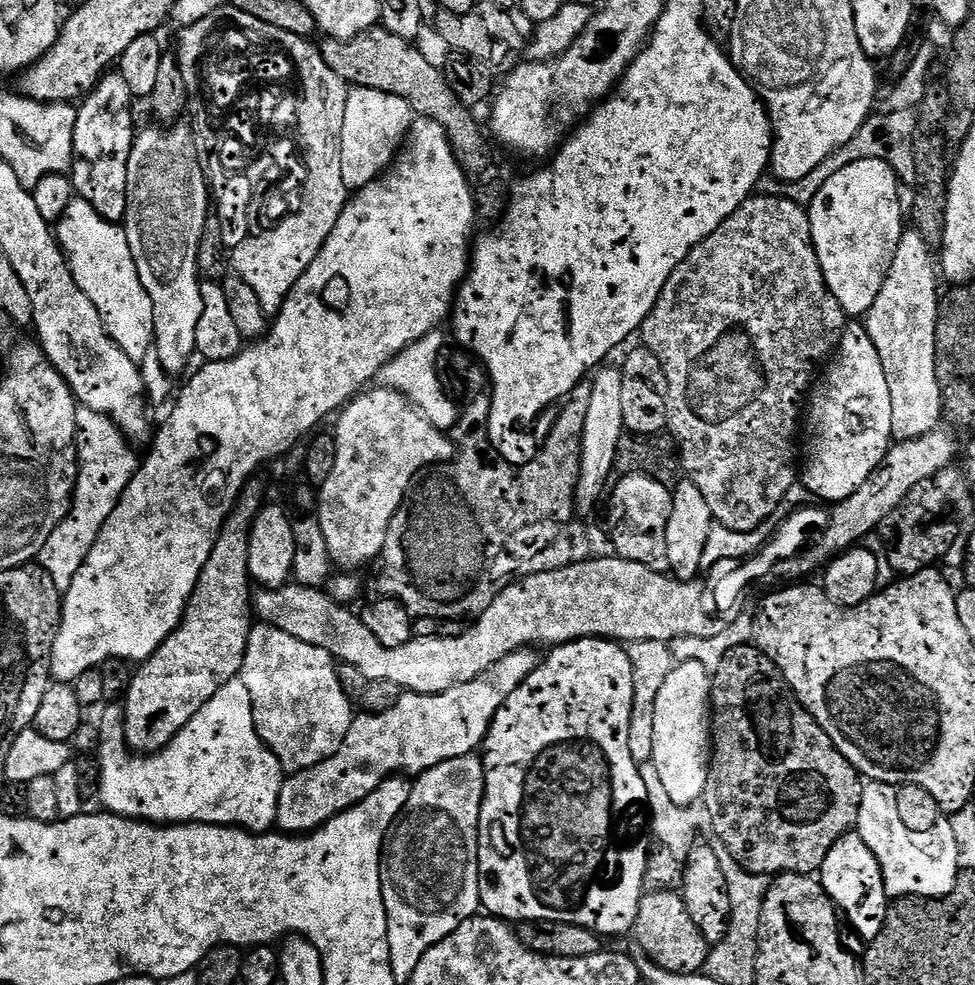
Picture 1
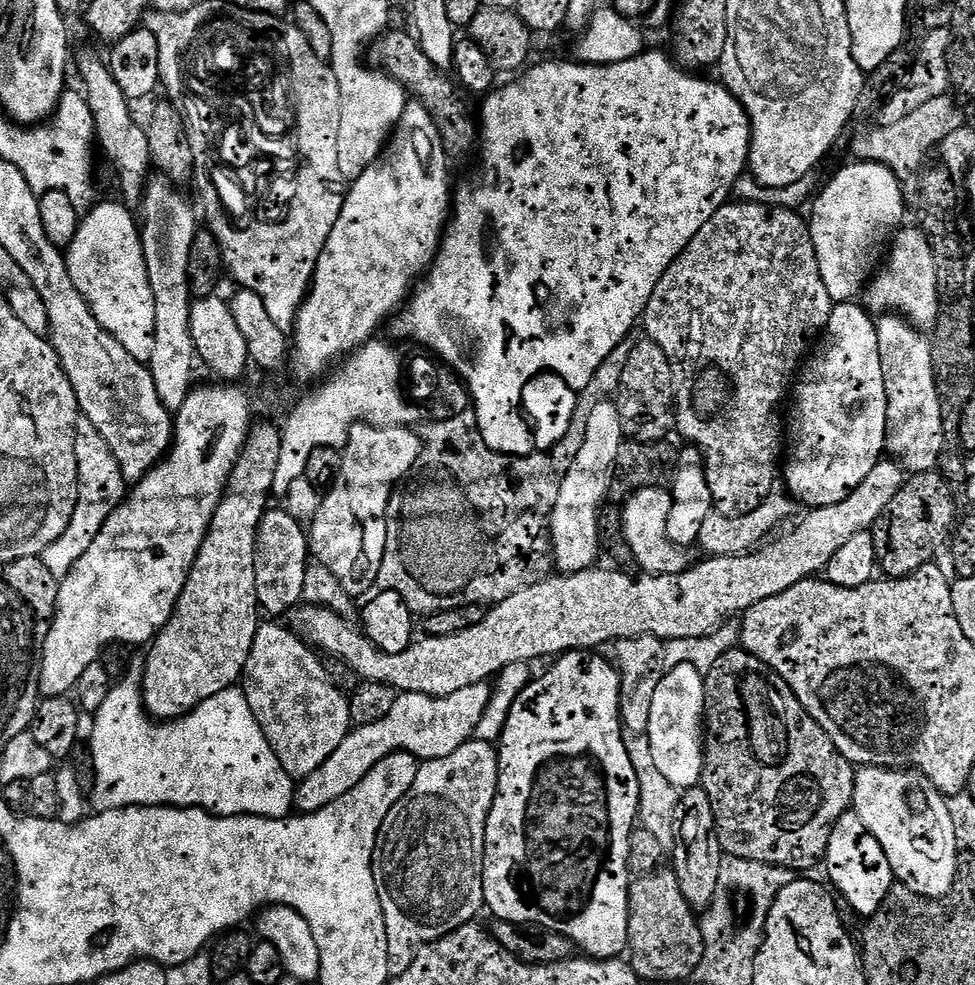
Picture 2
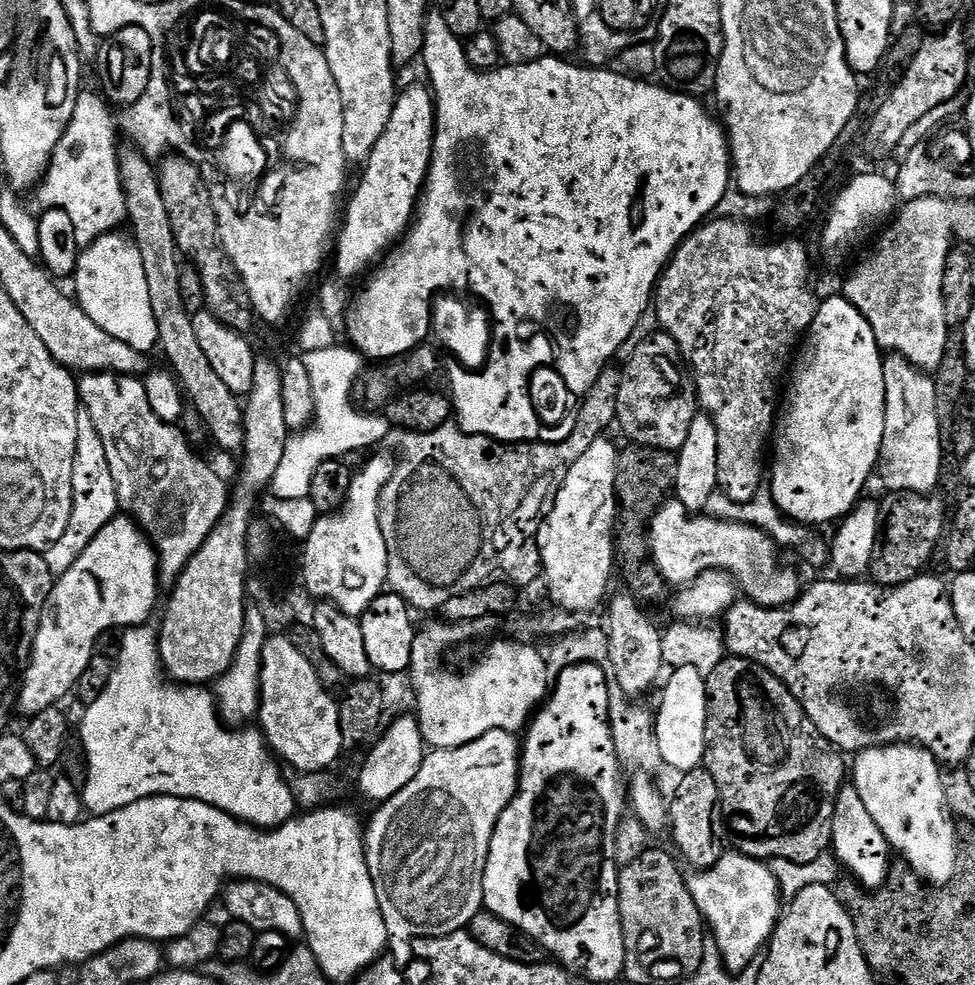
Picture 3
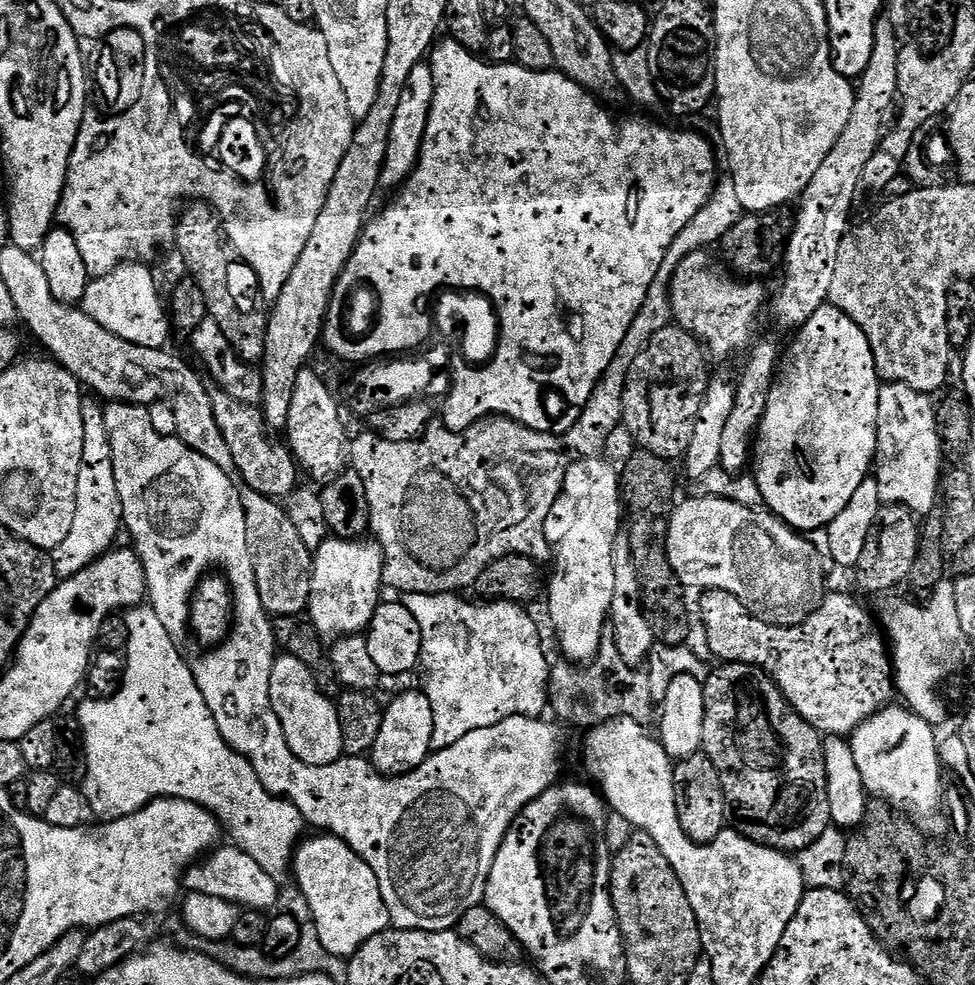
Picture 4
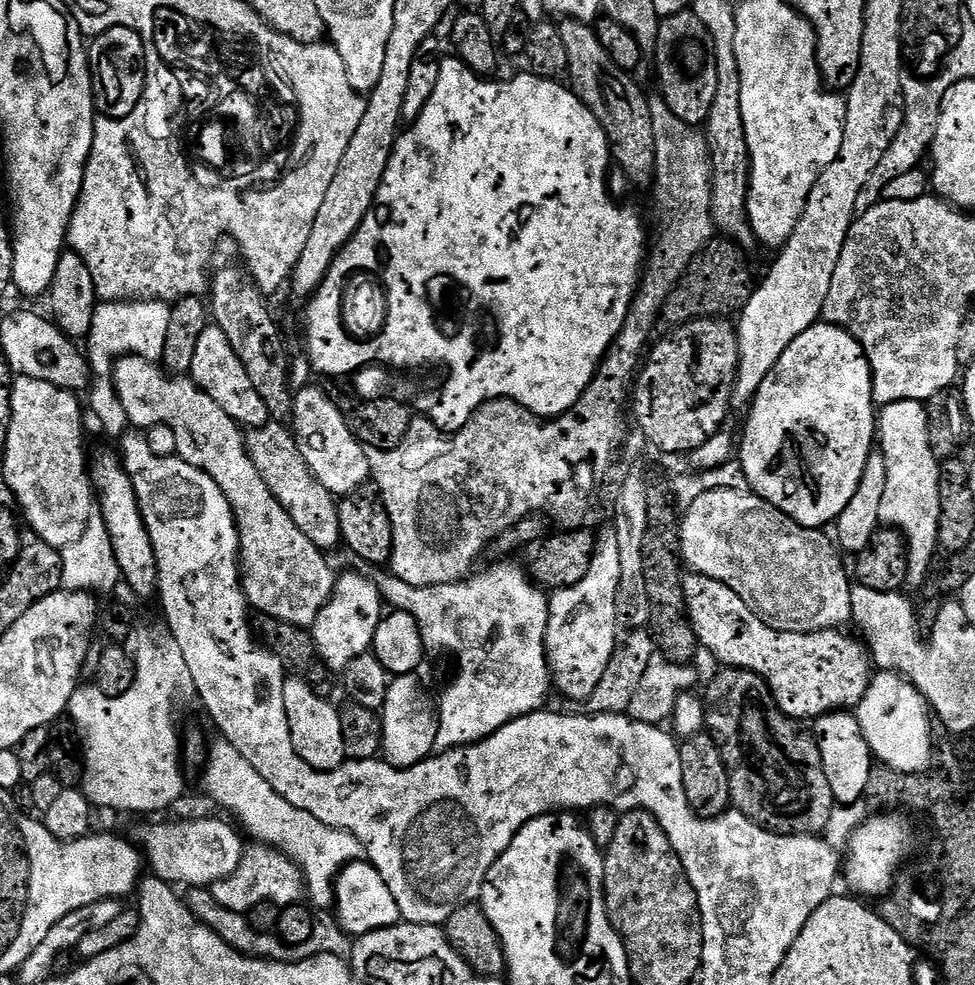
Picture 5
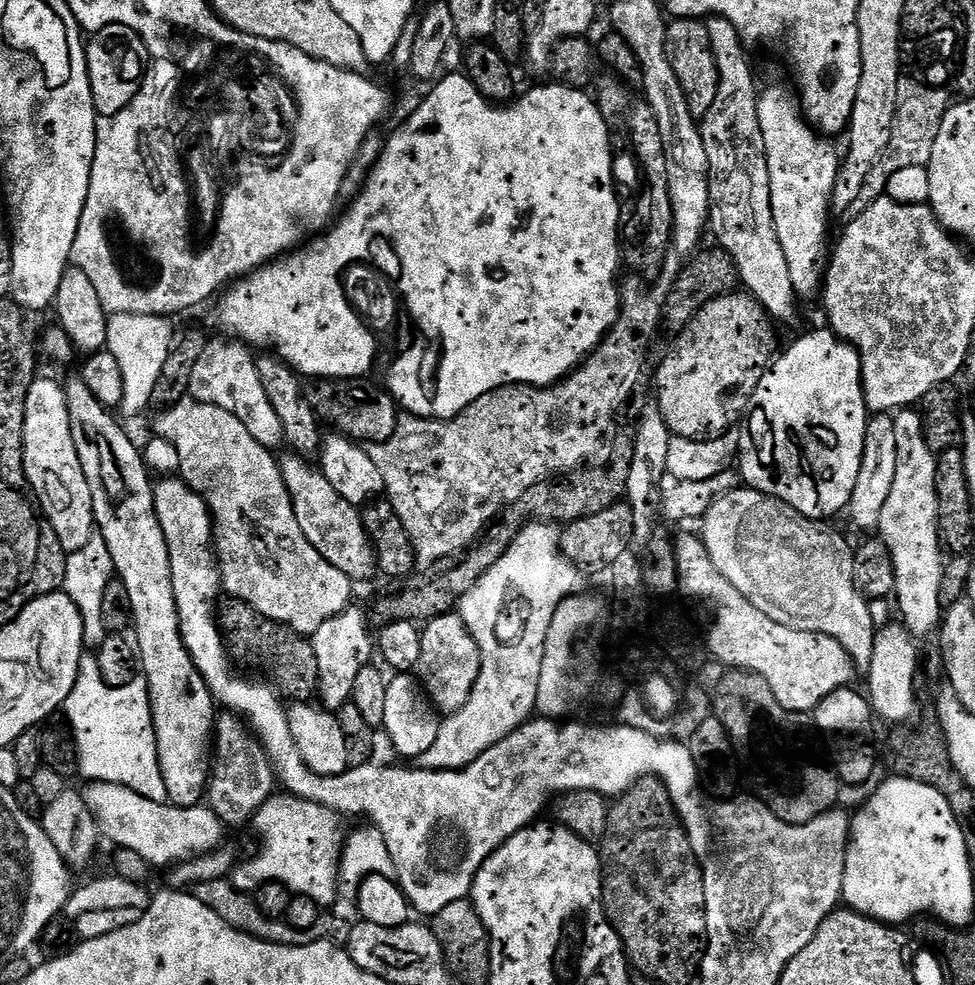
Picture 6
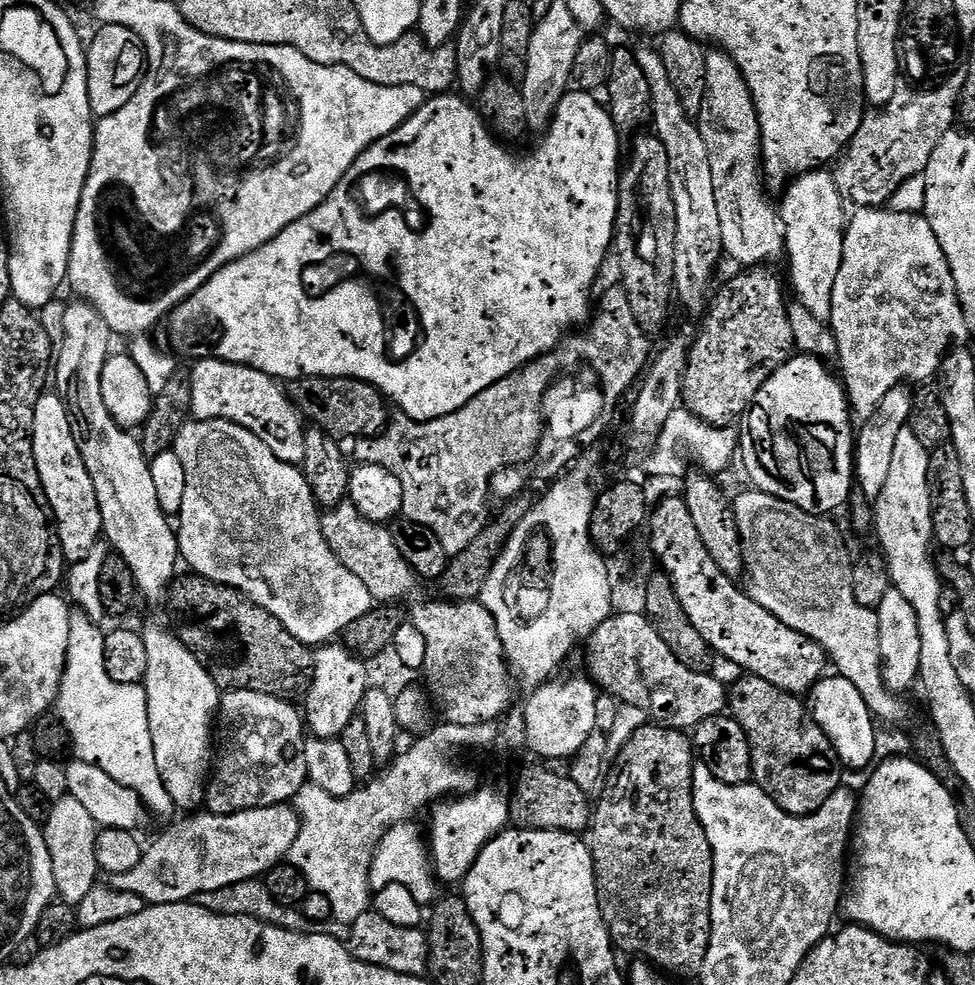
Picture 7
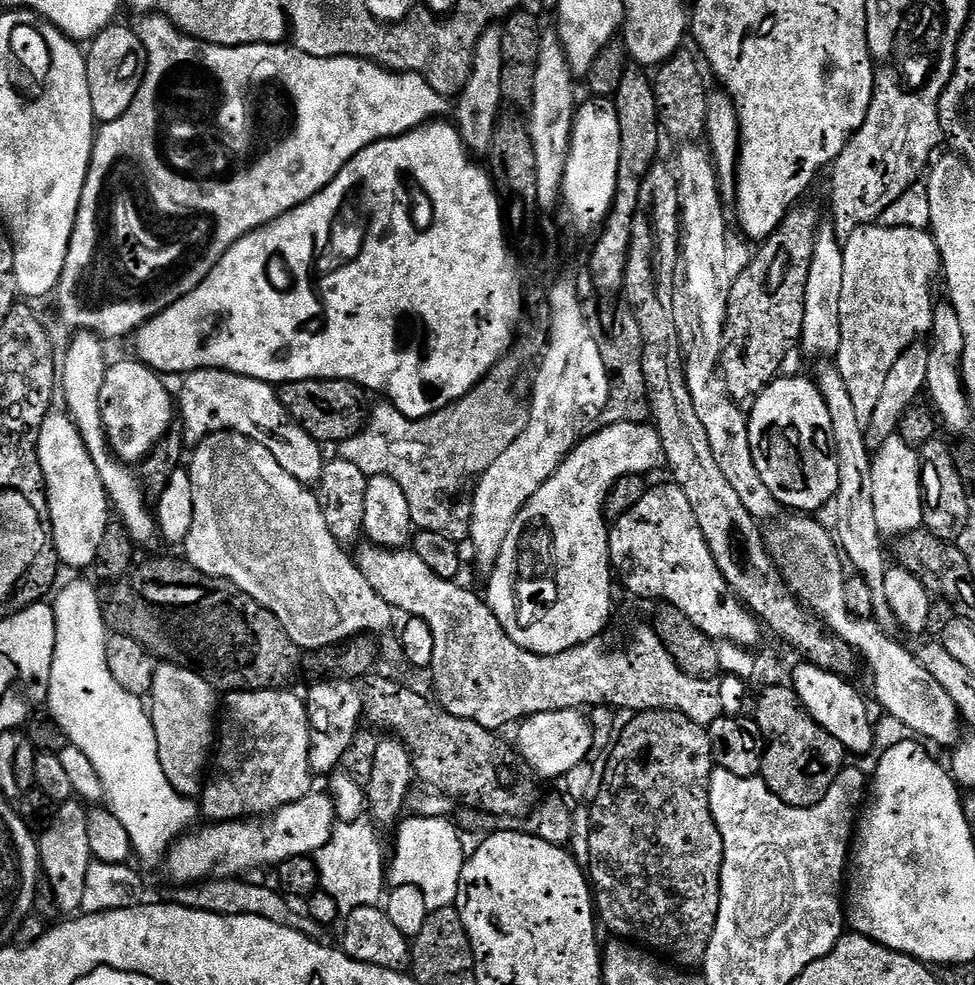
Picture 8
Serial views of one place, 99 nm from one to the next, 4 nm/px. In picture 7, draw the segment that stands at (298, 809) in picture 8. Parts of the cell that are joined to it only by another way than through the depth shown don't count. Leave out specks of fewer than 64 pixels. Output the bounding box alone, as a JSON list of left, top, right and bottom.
[110,802,300,906]

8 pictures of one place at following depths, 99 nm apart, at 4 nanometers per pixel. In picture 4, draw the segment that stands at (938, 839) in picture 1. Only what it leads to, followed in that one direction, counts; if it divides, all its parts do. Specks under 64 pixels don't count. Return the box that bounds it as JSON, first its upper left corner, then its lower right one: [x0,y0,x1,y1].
[850,707,940,816]

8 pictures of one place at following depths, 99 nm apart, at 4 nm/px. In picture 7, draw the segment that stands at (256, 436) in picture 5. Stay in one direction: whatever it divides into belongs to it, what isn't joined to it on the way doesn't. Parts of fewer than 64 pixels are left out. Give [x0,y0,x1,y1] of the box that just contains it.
[320,502,414,602]

